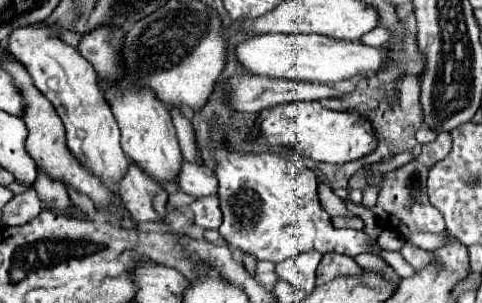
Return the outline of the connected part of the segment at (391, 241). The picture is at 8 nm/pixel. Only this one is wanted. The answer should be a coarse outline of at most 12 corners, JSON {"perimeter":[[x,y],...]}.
{"perimeter":[[381,231],[377,243],[387,251],[399,251],[405,243],[395,231]]}

